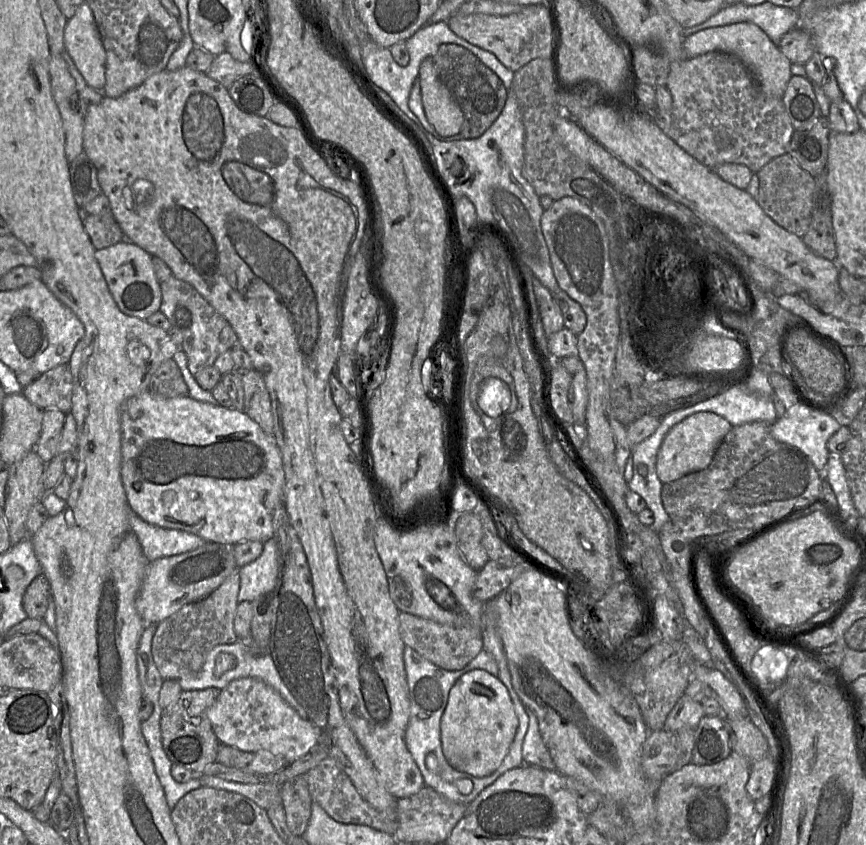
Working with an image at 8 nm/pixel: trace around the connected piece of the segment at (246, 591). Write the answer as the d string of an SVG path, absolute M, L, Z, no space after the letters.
M276 538L263 543L261 555L238 569L238 602L251 602L273 592L280 572L280 552Z

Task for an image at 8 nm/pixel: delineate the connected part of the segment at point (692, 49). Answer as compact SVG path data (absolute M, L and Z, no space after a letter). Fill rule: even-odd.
M750 22L706 28L691 34L685 37L683 50L686 58L694 58L714 51L736 56L752 73L762 91L769 96L779 99L782 99L787 84L792 76L792 63L789 59L760 27Z

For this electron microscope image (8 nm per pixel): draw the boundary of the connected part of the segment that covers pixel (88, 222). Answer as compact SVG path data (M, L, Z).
M113 213L88 214L83 225L95 249L108 247L125 239L125 235Z

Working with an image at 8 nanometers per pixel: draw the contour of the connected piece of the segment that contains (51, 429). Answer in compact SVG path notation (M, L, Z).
M59 409L43 410L42 429L35 450L45 464L56 456L65 423L65 415Z

